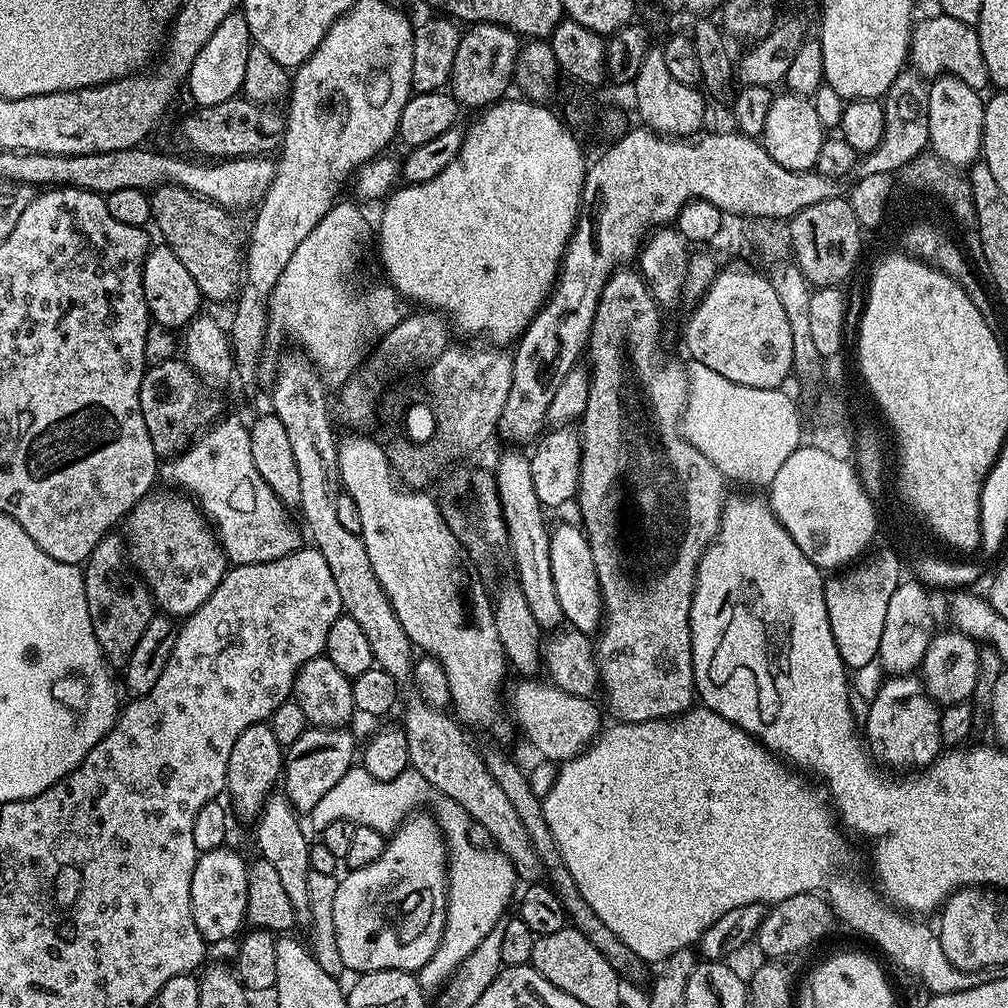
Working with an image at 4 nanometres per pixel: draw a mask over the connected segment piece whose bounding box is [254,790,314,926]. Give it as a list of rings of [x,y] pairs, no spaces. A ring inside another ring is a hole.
[[[273,791],[268,801],[264,803],[264,809],[260,812],[260,817],[254,822],[256,828],[256,848],[259,859],[270,862],[274,866],[274,871],[278,874],[278,879],[282,881],[282,887],[290,897],[290,904],[296,911],[297,925],[303,926],[312,920],[312,880],[314,873],[310,866],[310,850],[312,844],[308,836],[304,833],[304,828],[300,825],[301,813],[293,808],[292,804],[284,795],[283,791]]]

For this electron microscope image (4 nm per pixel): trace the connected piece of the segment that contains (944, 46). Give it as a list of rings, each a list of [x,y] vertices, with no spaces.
[[[943,14],[928,16],[912,29],[910,43],[910,64],[925,78],[935,78],[945,74],[956,76],[966,82],[966,86],[977,90],[989,87],[986,74],[986,58],[982,58],[982,46],[975,27],[966,22],[957,22]]]

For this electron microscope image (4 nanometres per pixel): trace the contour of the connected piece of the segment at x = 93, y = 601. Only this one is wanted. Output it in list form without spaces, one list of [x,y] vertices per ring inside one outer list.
[[[103,536],[98,546],[94,546],[88,555],[82,571],[86,582],[86,606],[90,610],[90,626],[94,626],[94,638],[98,638],[98,646],[102,646],[109,665],[123,666],[128,663],[134,646],[138,646],[138,638],[146,634],[146,626],[150,626],[154,601],[152,589],[145,584],[144,577],[137,573],[125,541],[117,536]]]

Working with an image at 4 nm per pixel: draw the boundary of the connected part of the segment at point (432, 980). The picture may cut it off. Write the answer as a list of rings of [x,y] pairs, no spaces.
[[[436,794],[433,797],[430,806],[432,804],[440,814],[444,813],[442,835],[449,852],[446,868],[450,873],[450,887],[444,937],[442,942],[438,942],[438,950],[434,950],[434,958],[430,958],[430,962],[426,962],[426,966],[422,966],[418,973],[420,987],[425,990],[436,987],[439,989],[456,969],[474,954],[482,938],[486,938],[486,934],[490,934],[490,930],[497,928],[498,922],[505,919],[507,904],[511,900],[513,903],[518,892],[518,877],[508,857],[499,850],[476,848],[472,845],[468,841],[469,829],[464,829],[466,817],[463,810],[452,803],[449,796]]]

